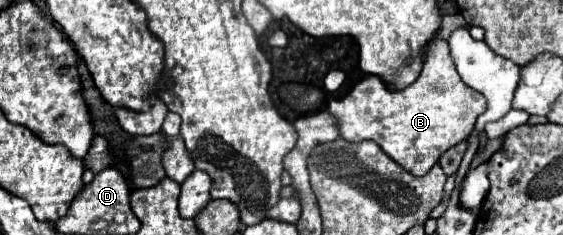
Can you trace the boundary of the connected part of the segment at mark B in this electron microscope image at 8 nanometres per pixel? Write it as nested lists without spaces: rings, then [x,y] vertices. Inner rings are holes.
[[[435,37],[421,53],[423,69],[405,89],[391,89],[377,75],[367,75],[343,99],[331,99],[327,111],[335,117],[339,135],[345,141],[375,141],[395,163],[413,175],[425,175],[449,147],[467,139],[479,113],[487,109],[481,93],[467,87],[451,57],[445,39]]]

